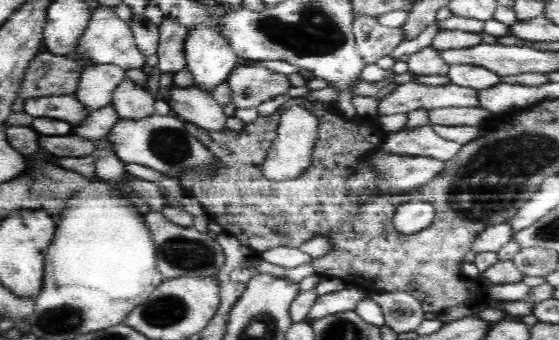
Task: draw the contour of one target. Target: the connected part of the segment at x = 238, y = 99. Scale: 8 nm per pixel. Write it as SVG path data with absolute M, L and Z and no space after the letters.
M261 65L235 66L225 82L232 89L231 101L238 109L257 107L284 95L292 87L288 74L270 71Z

